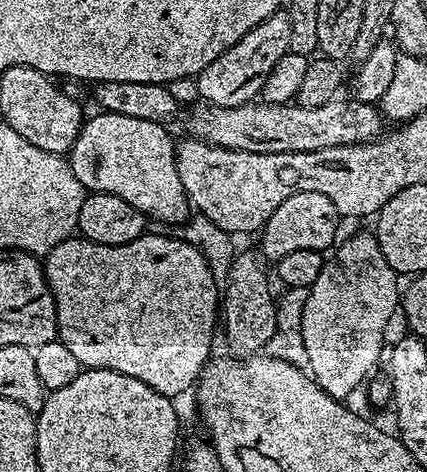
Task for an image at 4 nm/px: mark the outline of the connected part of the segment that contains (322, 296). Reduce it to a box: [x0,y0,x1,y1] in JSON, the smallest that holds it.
[303,230,400,401]

